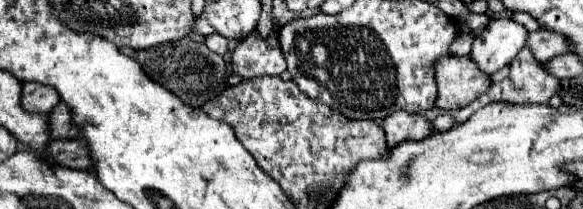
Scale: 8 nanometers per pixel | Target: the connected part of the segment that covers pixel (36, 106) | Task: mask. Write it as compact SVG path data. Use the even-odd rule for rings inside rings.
M37 82L23 84L23 108L29 114L49 114L57 106L57 92Z

